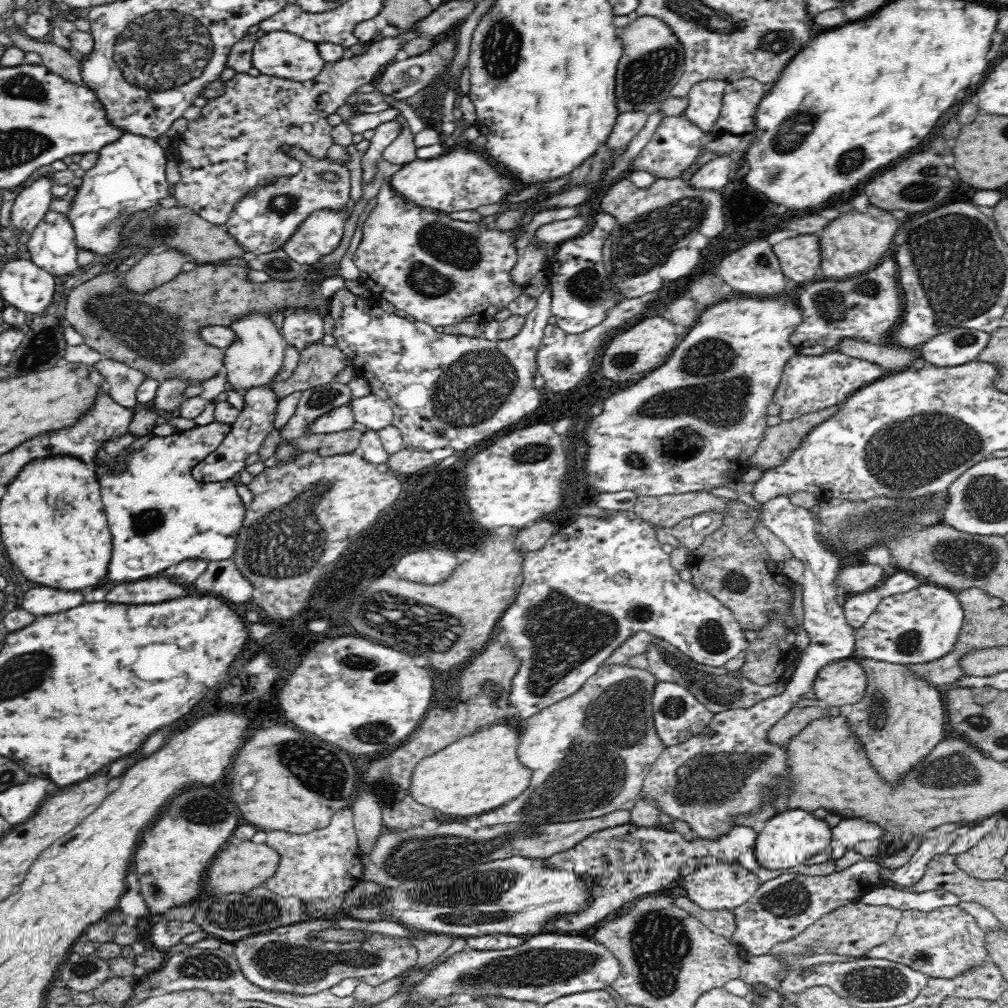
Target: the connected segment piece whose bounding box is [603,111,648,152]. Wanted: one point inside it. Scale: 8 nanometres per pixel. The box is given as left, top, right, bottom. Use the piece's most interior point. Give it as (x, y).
(628, 124)

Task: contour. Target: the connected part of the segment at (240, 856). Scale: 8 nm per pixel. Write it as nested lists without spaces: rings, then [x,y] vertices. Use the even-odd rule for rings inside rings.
[[[254,842],[230,844],[214,858],[212,866],[208,868],[206,878],[208,878],[210,886],[218,888],[224,894],[249,892],[274,876],[278,862],[280,862],[280,854],[266,844],[254,844]]]

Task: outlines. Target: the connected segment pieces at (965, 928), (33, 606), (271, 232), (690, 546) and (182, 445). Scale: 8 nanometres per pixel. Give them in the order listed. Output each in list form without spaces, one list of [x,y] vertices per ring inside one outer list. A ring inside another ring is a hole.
[[[942,906],[932,912],[921,912],[918,910],[902,911],[902,918],[898,922],[895,933],[884,945],[872,948],[866,958],[886,959],[892,962],[906,964],[910,968],[923,972],[932,978],[954,978],[964,972],[968,972],[974,966],[980,966],[989,959],[986,951],[985,933],[977,926],[977,921],[956,906]]]
[[[40,586],[40,588],[32,588],[24,594],[22,608],[30,614],[46,616],[46,614],[70,610],[74,606],[80,606],[82,602],[84,602],[84,596],[80,592],[66,592],[66,590]]]
[[[282,145],[281,149],[290,158],[301,162],[301,171],[294,176],[280,177],[248,192],[248,195],[232,208],[231,215],[225,222],[228,233],[240,247],[244,247],[248,257],[280,250],[312,212],[342,211],[351,199],[350,171],[346,164],[336,163],[327,156],[316,158],[306,150],[292,145]],[[328,171],[336,173],[336,180],[322,180],[319,177]]]
[[[708,510],[681,520],[670,528],[669,532],[680,541],[680,545],[684,545],[691,552],[698,549],[705,538],[719,530],[722,524],[724,524],[722,514],[715,510]]]
[[[214,421],[207,426],[196,425],[191,430],[176,432],[172,436],[155,436],[149,433],[140,436],[127,448],[128,458],[124,472],[115,474],[109,472],[107,466],[93,464],[101,486],[107,523],[114,536],[114,552],[108,568],[108,580],[144,580],[182,563],[182,560],[203,558],[212,562],[232,559],[236,551],[238,532],[246,516],[246,507],[236,491],[236,485],[240,483],[237,479],[204,483],[192,475],[192,470],[220,446],[230,430],[230,425]]]

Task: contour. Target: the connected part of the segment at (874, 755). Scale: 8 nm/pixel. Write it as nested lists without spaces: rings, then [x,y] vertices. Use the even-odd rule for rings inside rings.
[[[856,658],[867,675],[867,689],[862,700],[847,709],[846,720],[852,733],[864,745],[870,763],[880,775],[895,785],[910,768],[922,760],[945,736],[944,698],[942,688],[930,685],[922,676],[908,669],[908,665],[888,663],[876,659]]]

